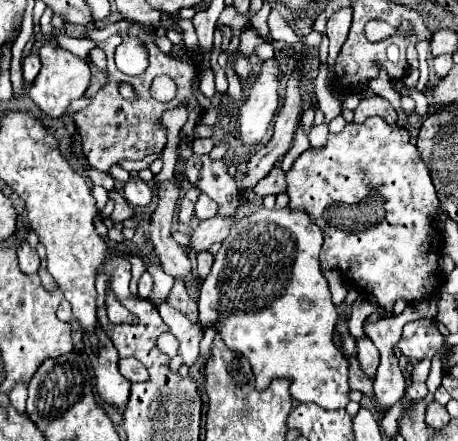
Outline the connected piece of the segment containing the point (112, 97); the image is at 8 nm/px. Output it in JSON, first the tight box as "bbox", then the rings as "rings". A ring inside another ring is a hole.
{"bbox":[74,25,198,171],"rings":[[[132,25],[128,29],[128,35],[130,37],[140,37],[146,43],[146,49],[148,49],[148,55],[150,55],[148,69],[142,75],[138,75],[138,77],[128,77],[128,75],[120,73],[118,67],[114,65],[114,51],[116,51],[118,43],[122,41],[122,37],[120,35],[112,35],[106,41],[100,41],[98,47],[106,53],[106,61],[108,61],[108,67],[106,67],[108,83],[90,99],[88,107],[80,109],[74,115],[74,123],[76,123],[78,133],[82,137],[84,155],[88,159],[90,167],[94,167],[98,171],[108,171],[114,163],[120,163],[122,159],[138,161],[138,159],[144,159],[150,153],[164,151],[164,147],[166,147],[166,131],[158,123],[160,115],[166,109],[172,109],[172,107],[184,103],[184,99],[188,99],[190,109],[194,109],[198,105],[196,97],[192,95],[192,79],[194,79],[194,75],[198,75],[196,65],[188,65],[188,63],[182,63],[182,61],[174,59],[172,55],[164,55],[158,49],[158,45],[152,39],[152,35],[146,29],[142,29],[140,25]],[[162,73],[170,75],[176,81],[176,85],[178,85],[176,99],[172,99],[168,103],[160,103],[154,97],[150,97],[150,83],[152,83],[152,79],[156,75],[162,75]],[[120,83],[128,83],[128,85],[134,87],[134,91],[136,91],[136,99],[134,101],[128,101],[128,99],[124,99],[120,95],[120,91],[118,91]]]}

